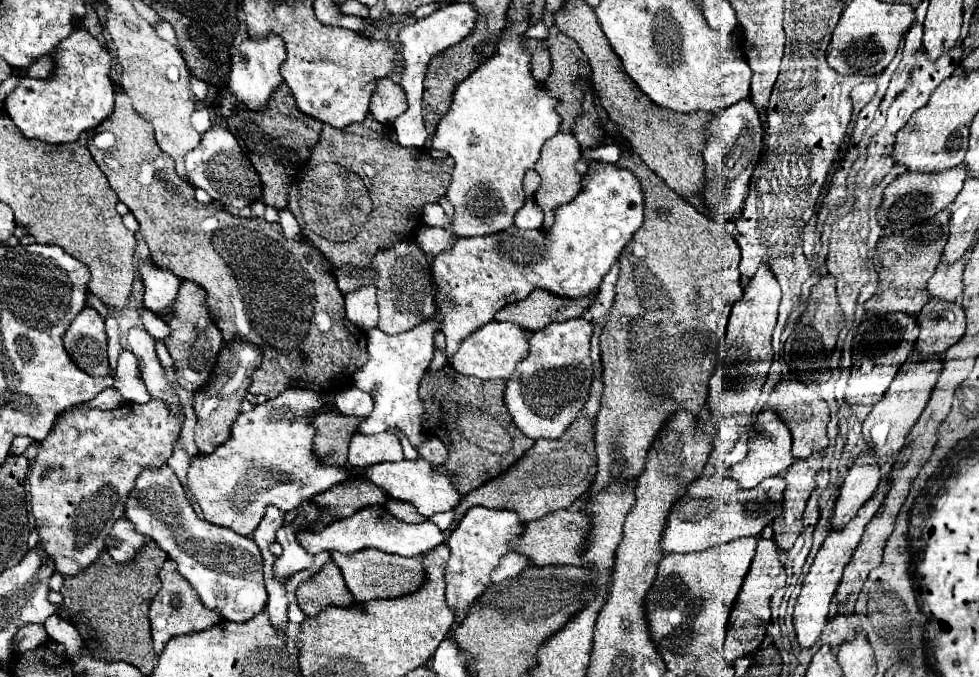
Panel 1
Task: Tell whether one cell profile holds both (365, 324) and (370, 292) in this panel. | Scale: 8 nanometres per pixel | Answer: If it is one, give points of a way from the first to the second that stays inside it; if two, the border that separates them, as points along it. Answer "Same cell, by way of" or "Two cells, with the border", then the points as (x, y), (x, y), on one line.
Same cell, by way of (360, 308)

